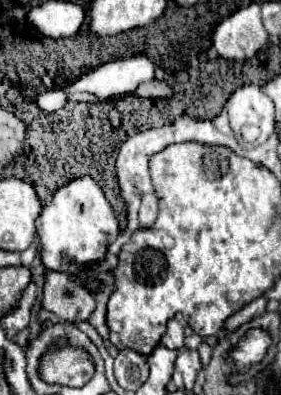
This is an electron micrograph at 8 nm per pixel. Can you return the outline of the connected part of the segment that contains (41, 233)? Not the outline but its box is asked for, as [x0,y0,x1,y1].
[36,177,118,293]

